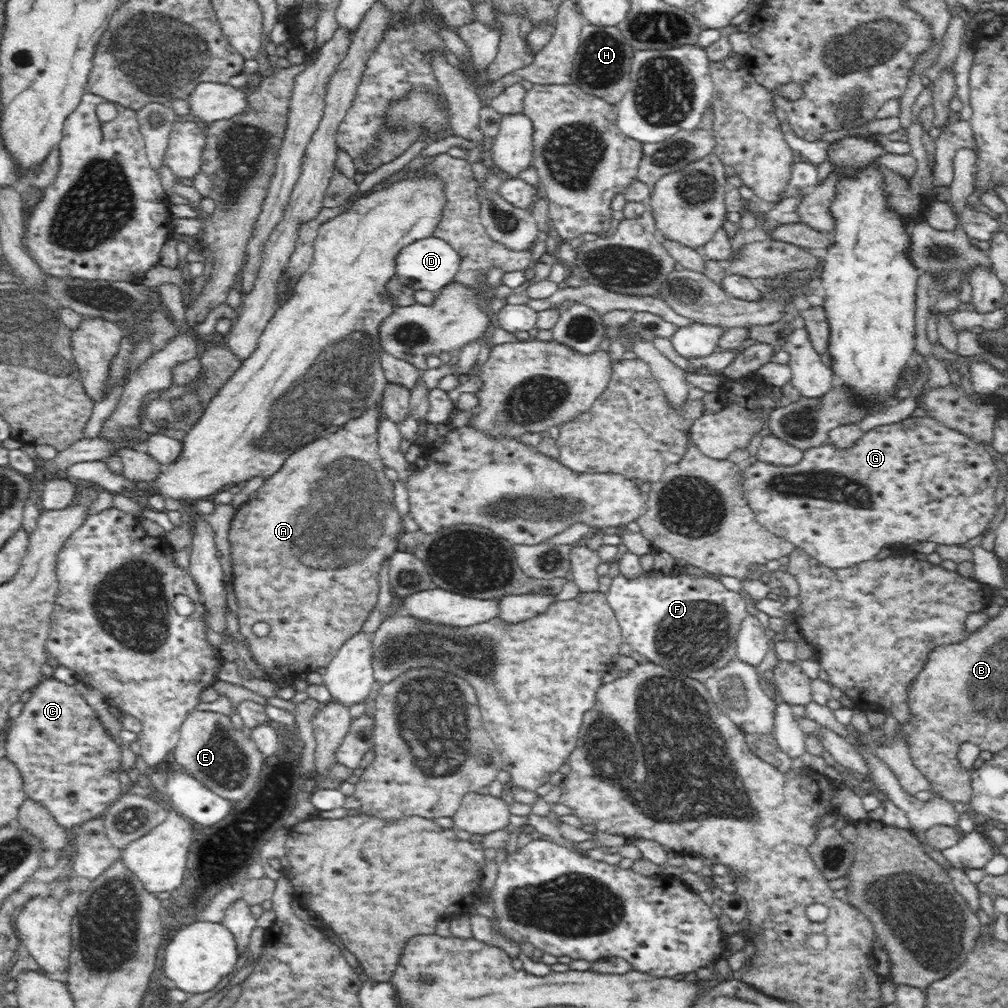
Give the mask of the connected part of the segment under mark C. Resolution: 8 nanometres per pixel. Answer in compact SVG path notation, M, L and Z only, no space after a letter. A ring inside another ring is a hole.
M53 676L44 678L23 704L20 716L9 720L3 738L6 756L21 773L25 795L46 808L60 826L68 829L98 818L124 794L121 784L112 784L112 776L122 772L122 752L118 744L112 742L106 728L98 722L96 712L86 706L86 701L74 685Z

